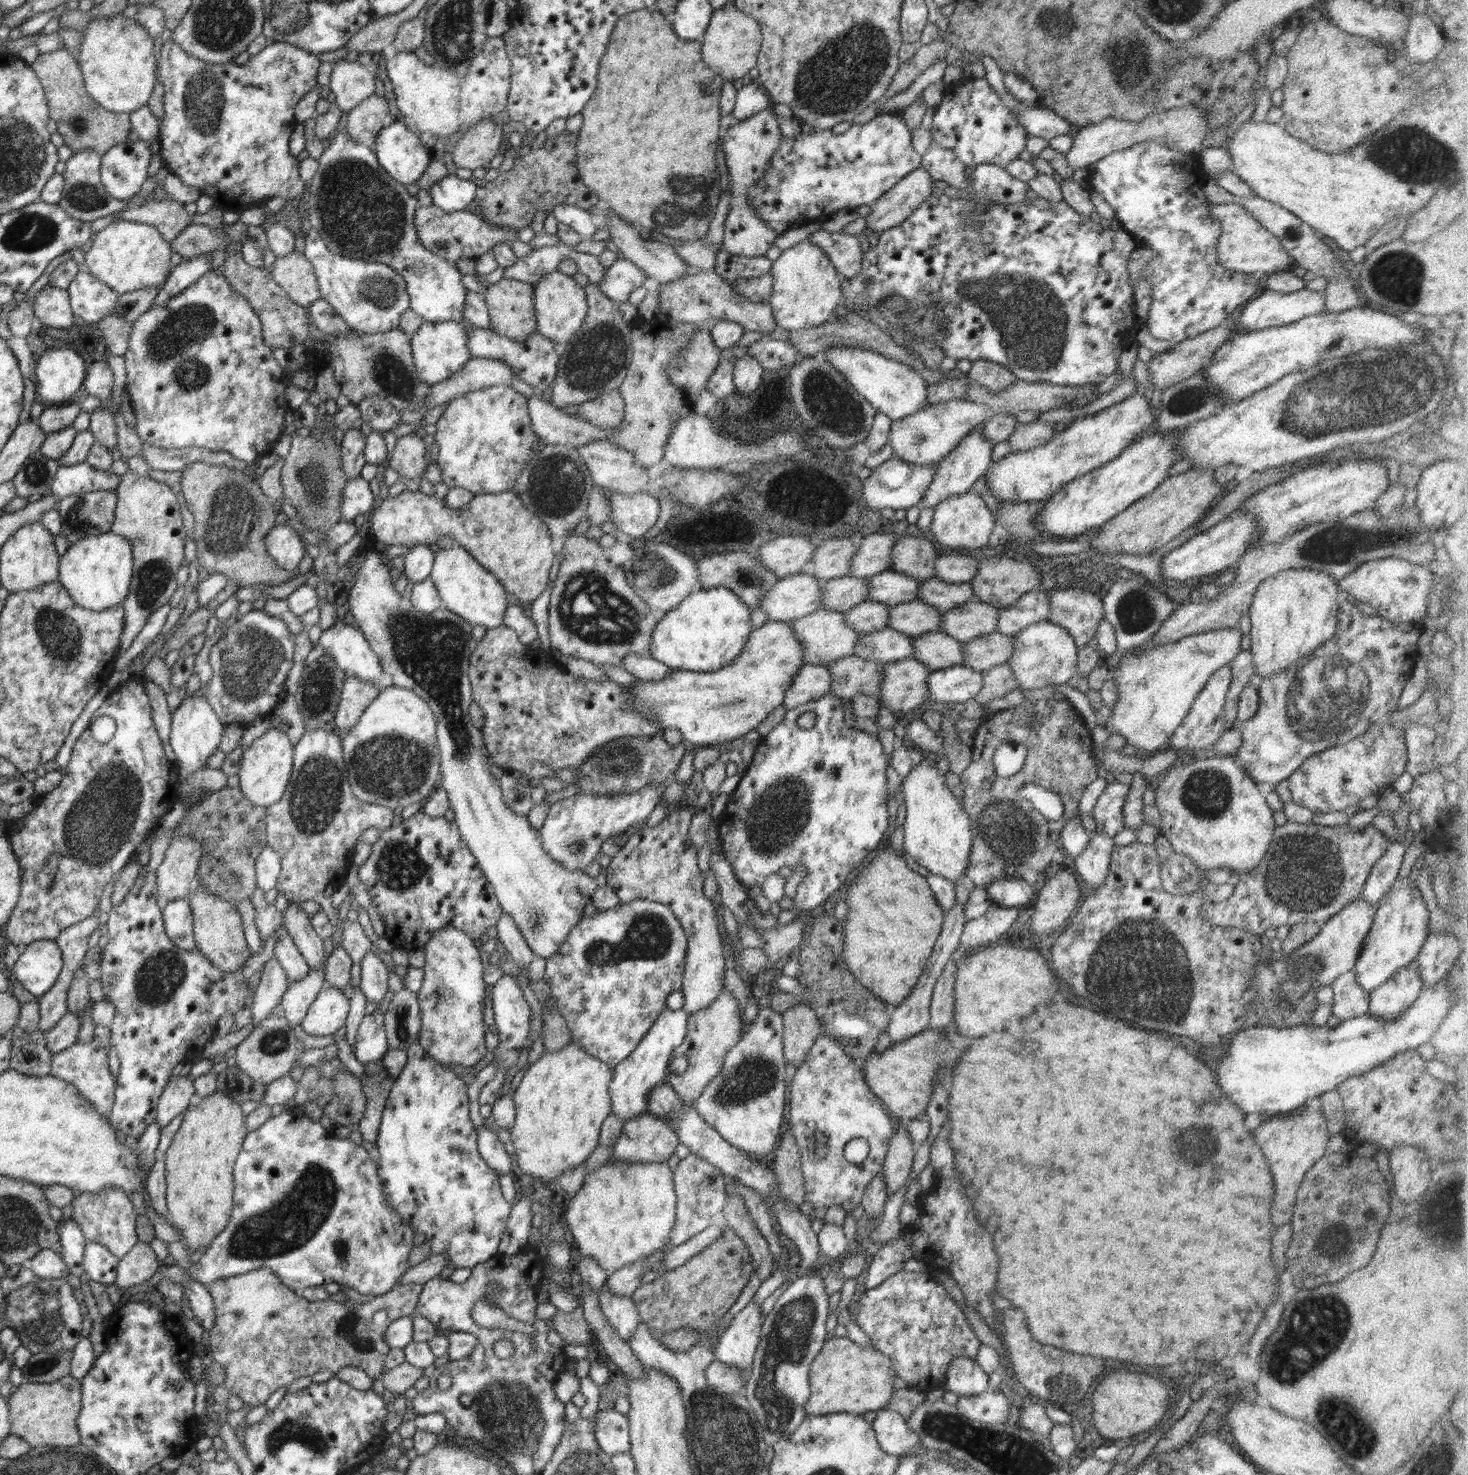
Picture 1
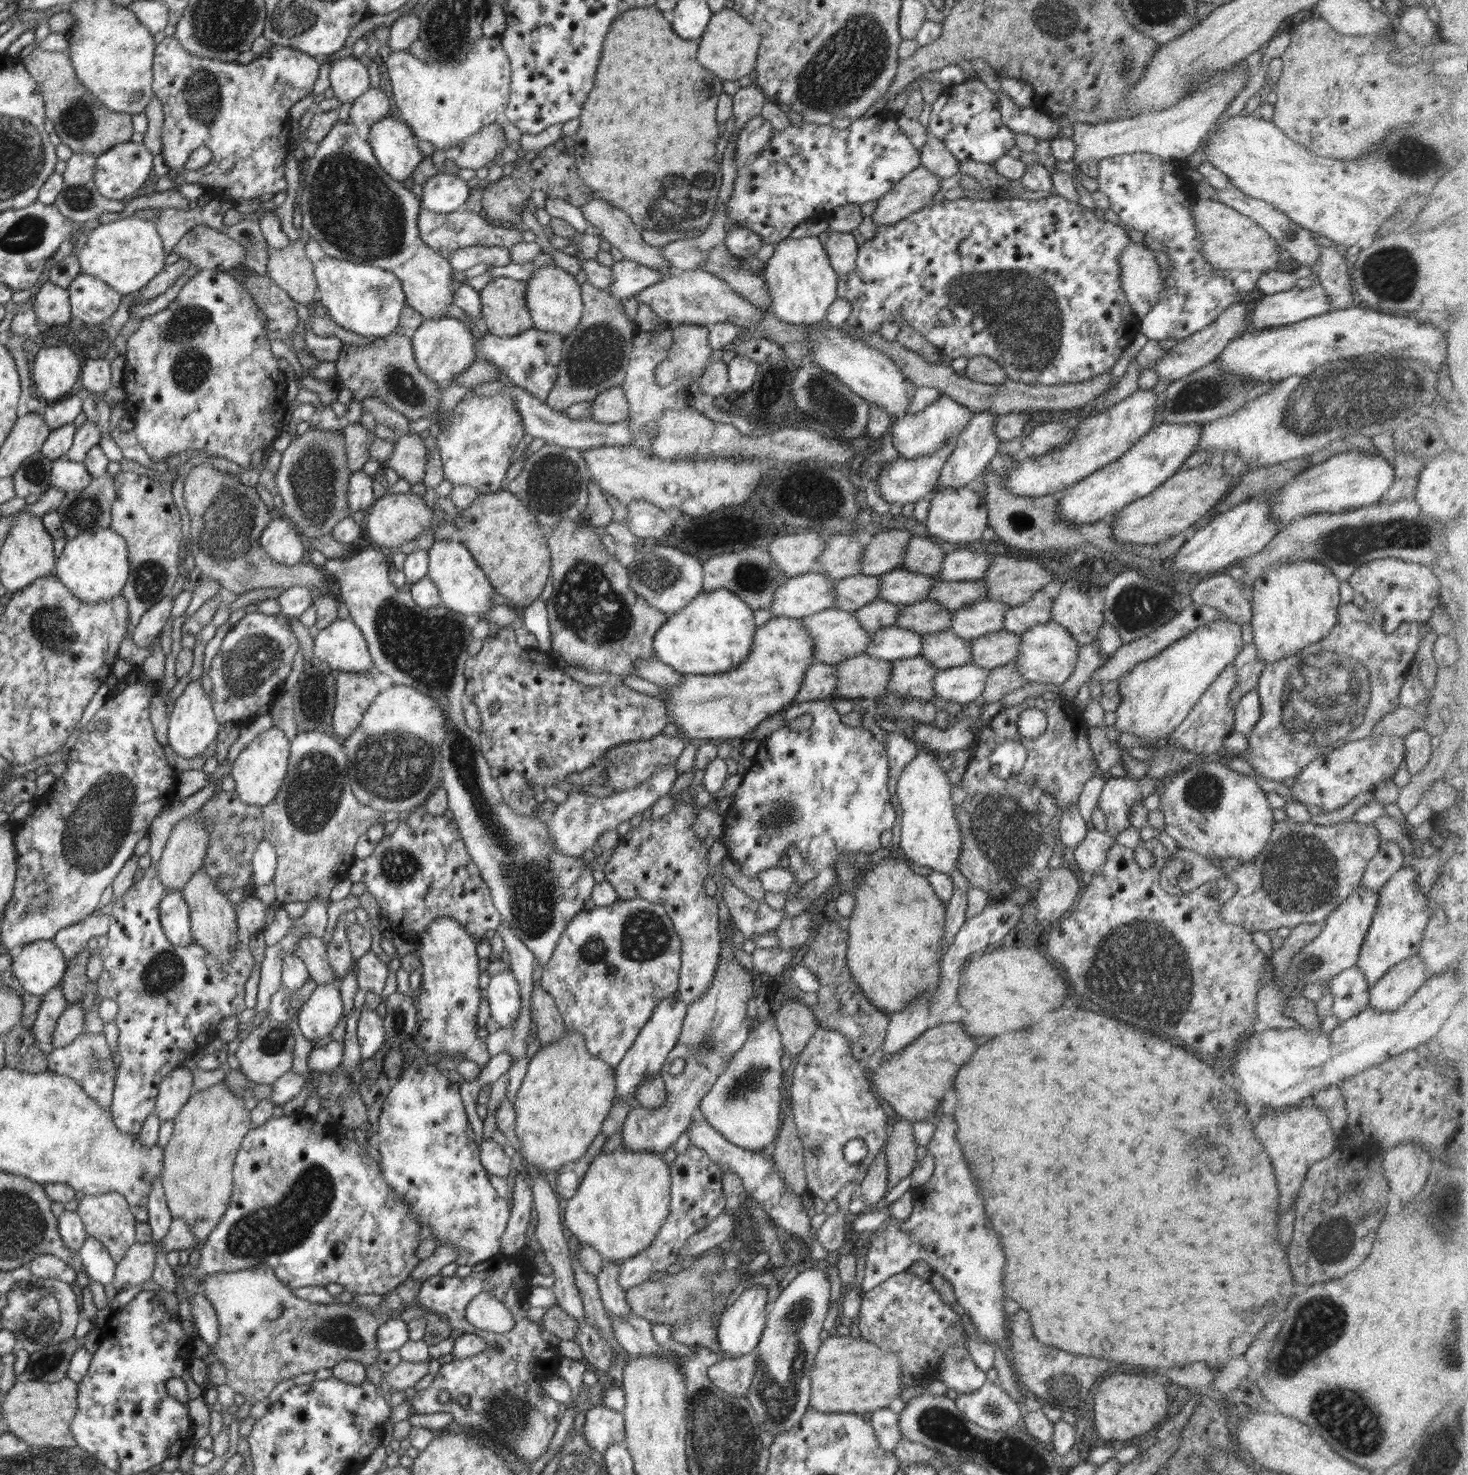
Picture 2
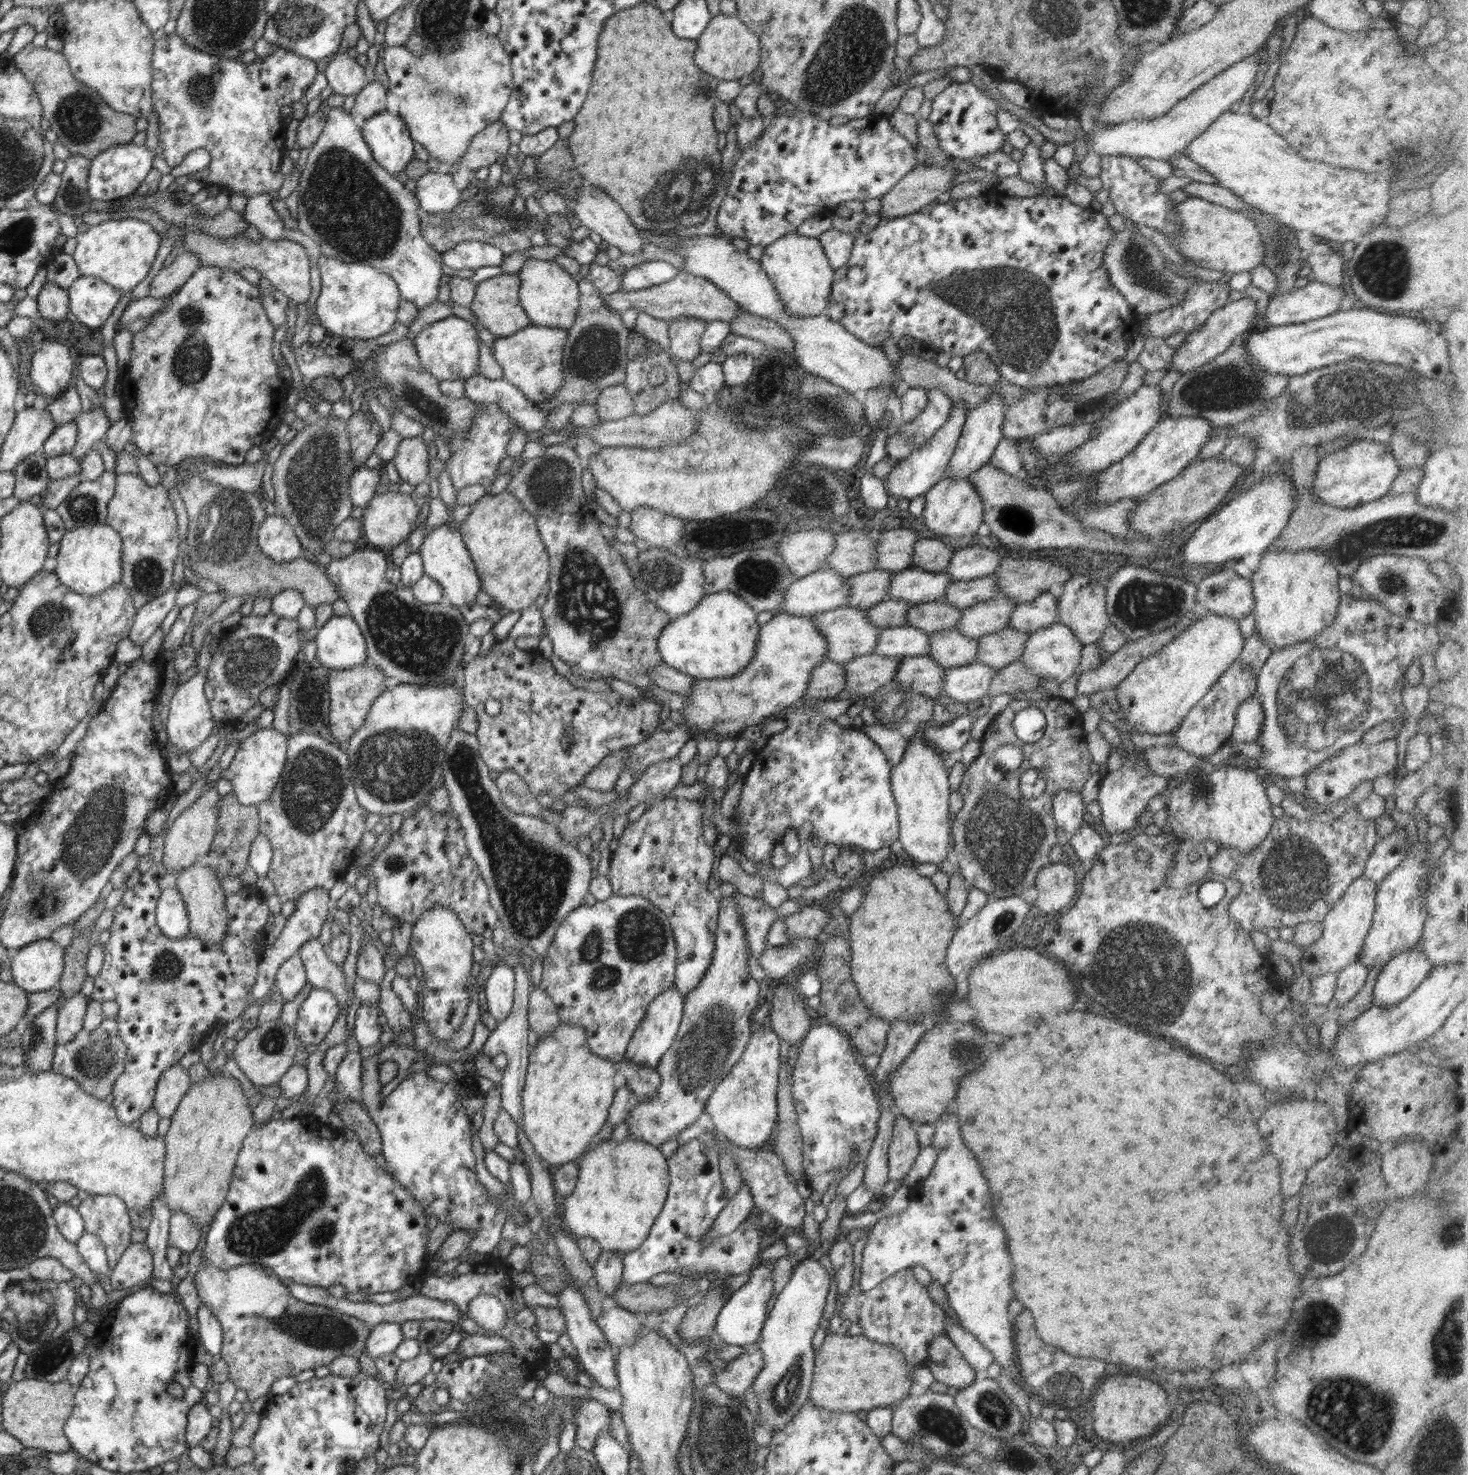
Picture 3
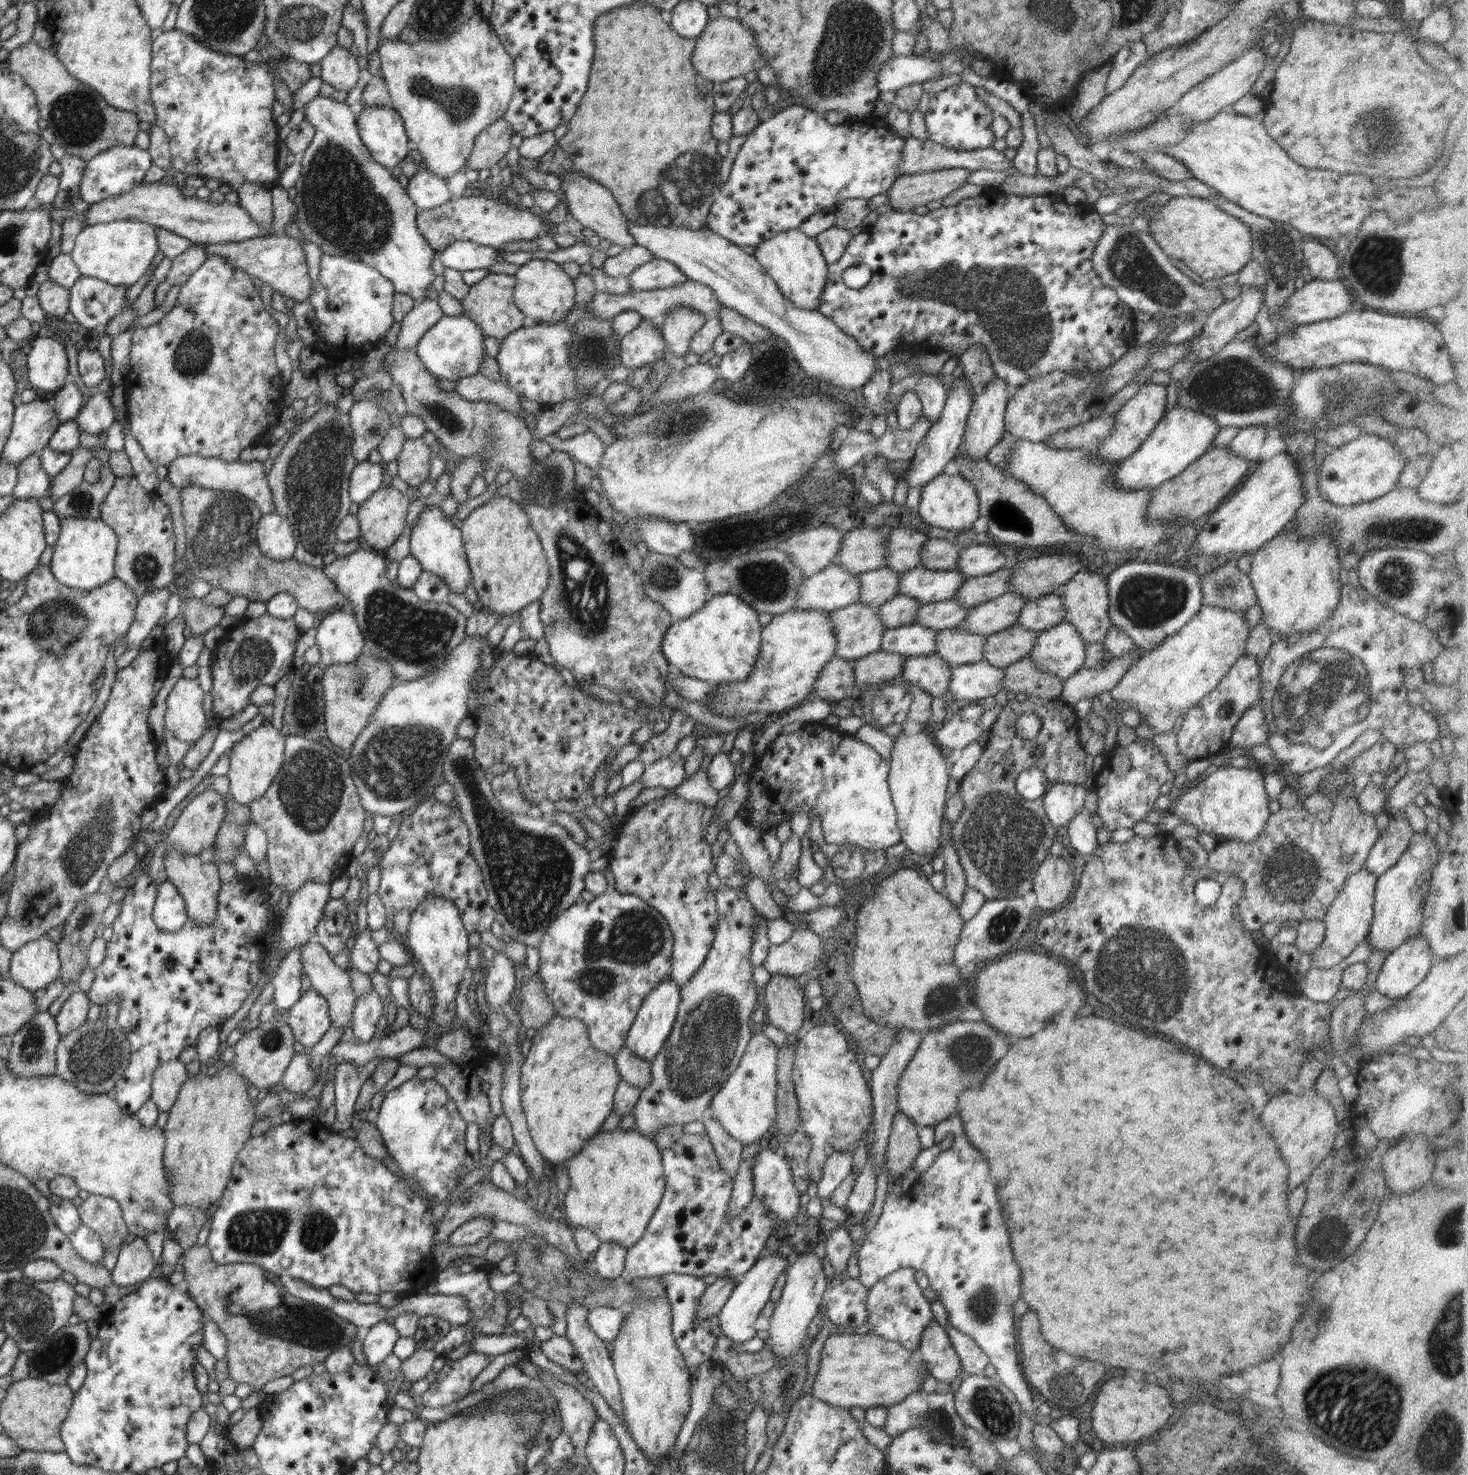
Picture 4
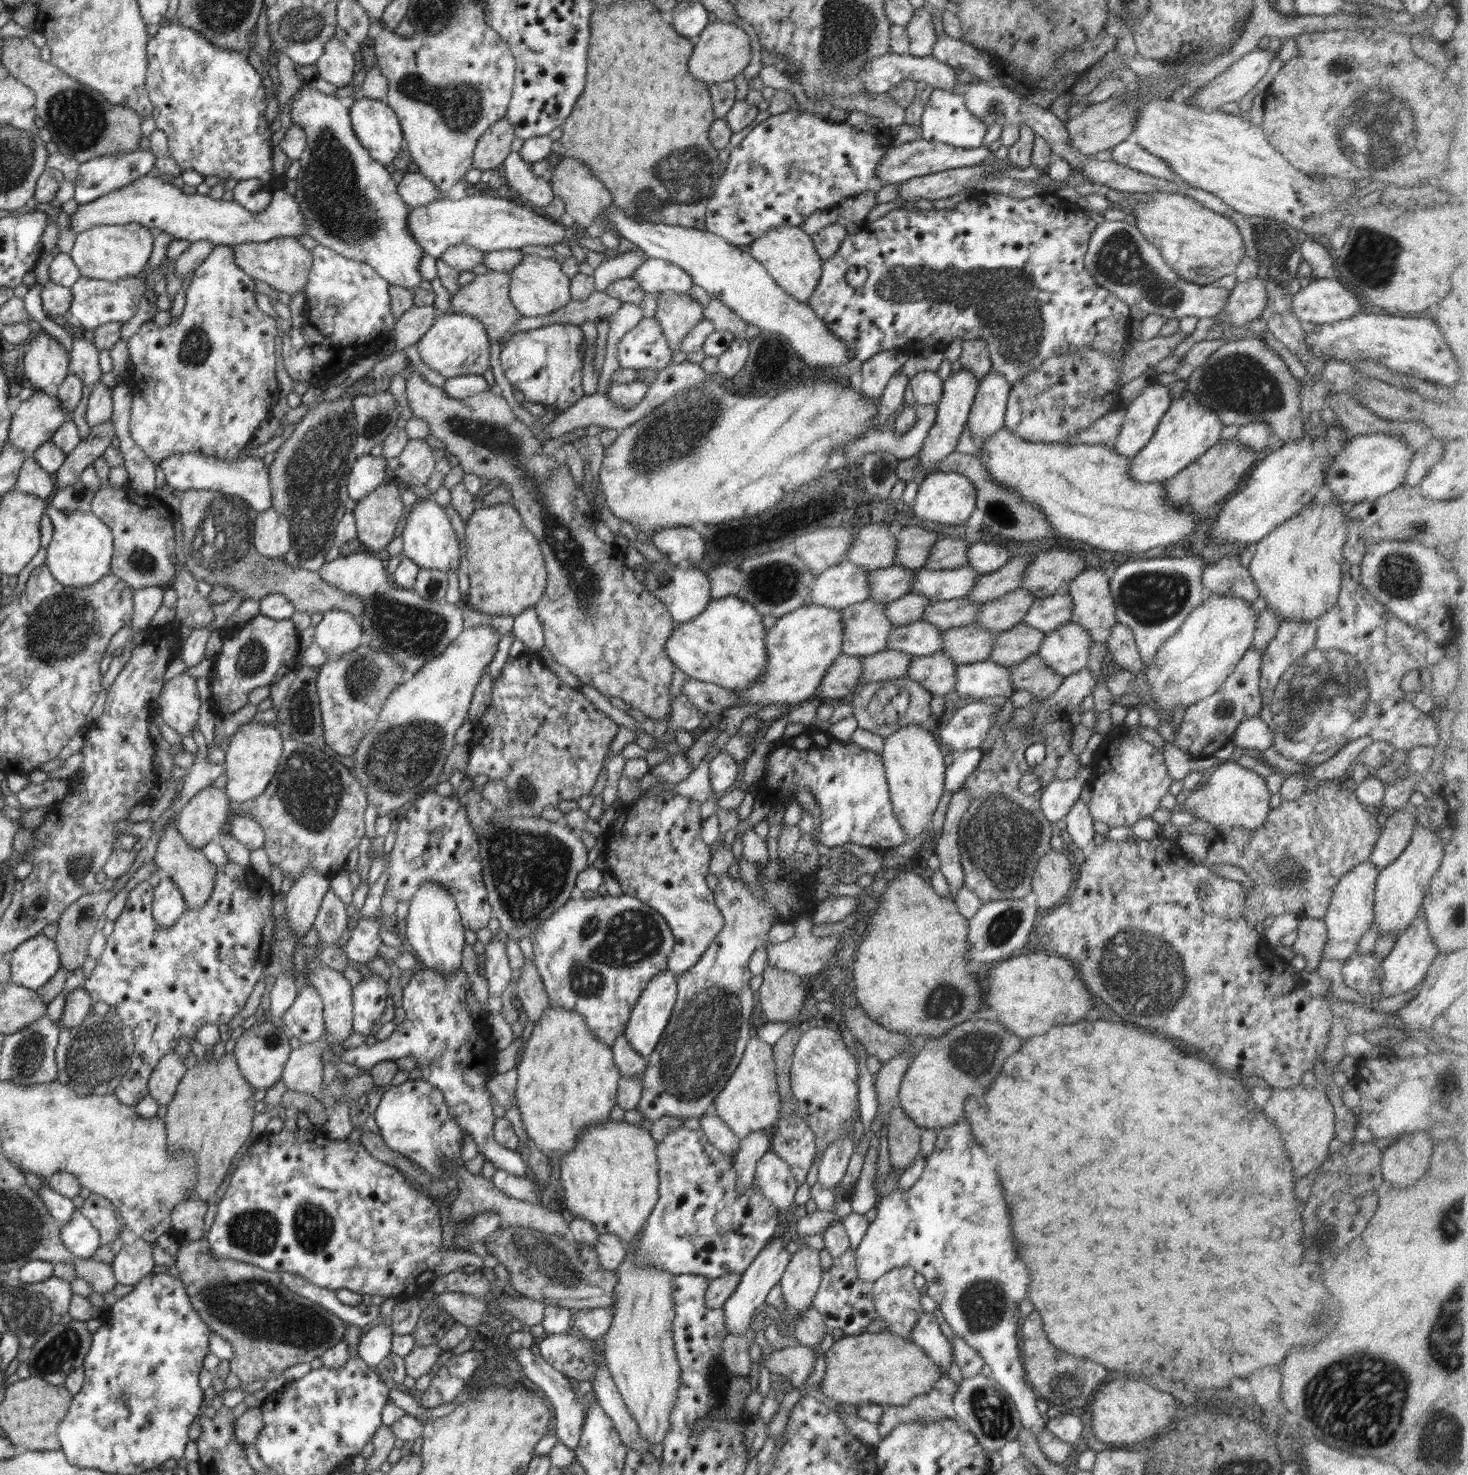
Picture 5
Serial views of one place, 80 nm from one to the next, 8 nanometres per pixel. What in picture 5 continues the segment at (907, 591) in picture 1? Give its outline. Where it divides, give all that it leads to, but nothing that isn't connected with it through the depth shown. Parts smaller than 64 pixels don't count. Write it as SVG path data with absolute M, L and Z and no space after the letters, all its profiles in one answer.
M967 565L944 571L923 567L914 572L914 583L910 587L910 593L920 594L931 603L968 597L972 587L976 585L974 581L978 576L980 575Z

